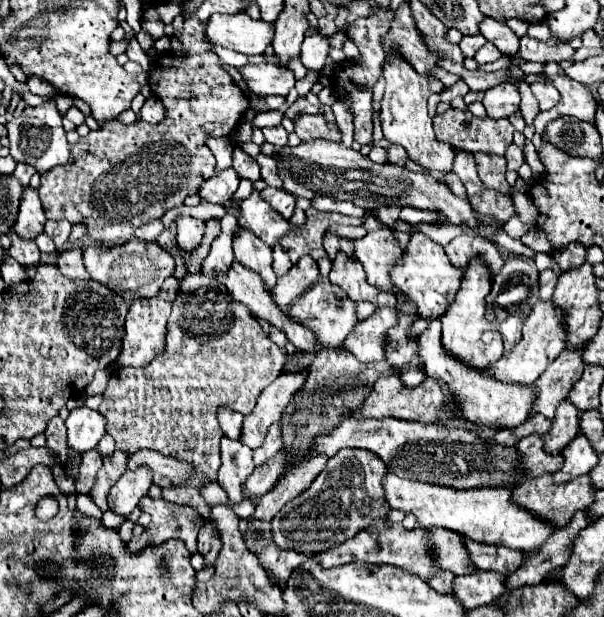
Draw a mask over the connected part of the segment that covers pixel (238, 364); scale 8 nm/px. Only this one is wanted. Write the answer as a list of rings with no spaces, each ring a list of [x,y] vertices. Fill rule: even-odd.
[[[182,292],[174,300],[174,308],[168,320],[168,344],[164,354],[156,356],[144,368],[122,368],[118,372],[112,372],[108,388],[102,394],[104,400],[98,410],[108,418],[106,432],[114,438],[116,448],[120,448],[122,452],[134,454],[142,448],[150,448],[194,464],[196,474],[192,482],[186,482],[184,486],[164,488],[162,498],[172,504],[192,506],[200,512],[204,520],[210,520],[210,512],[208,512],[210,506],[202,500],[200,486],[204,486],[206,482],[214,482],[220,466],[220,440],[223,432],[218,422],[217,410],[230,408],[230,410],[252,412],[258,394],[280,374],[286,360],[288,360],[286,350],[274,344],[264,334],[258,320],[240,302],[232,298],[216,300],[216,298],[208,298],[206,294],[198,296],[194,292]],[[172,316],[206,316],[206,322],[214,322],[216,328],[172,328]]]

